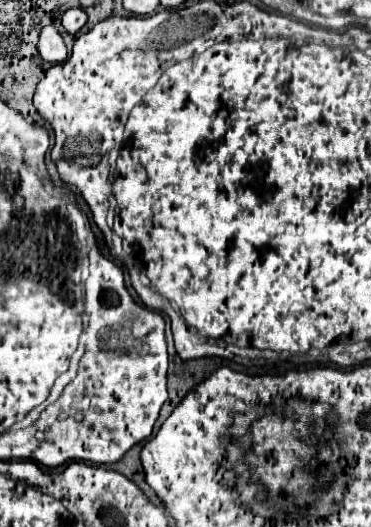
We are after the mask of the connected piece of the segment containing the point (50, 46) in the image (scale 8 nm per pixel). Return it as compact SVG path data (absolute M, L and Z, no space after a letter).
M47 26L41 30L41 36L39 36L39 44L37 44L37 50L41 54L41 58L45 62L63 62L67 58L67 48L65 48L65 42L59 34L59 30L55 26Z

